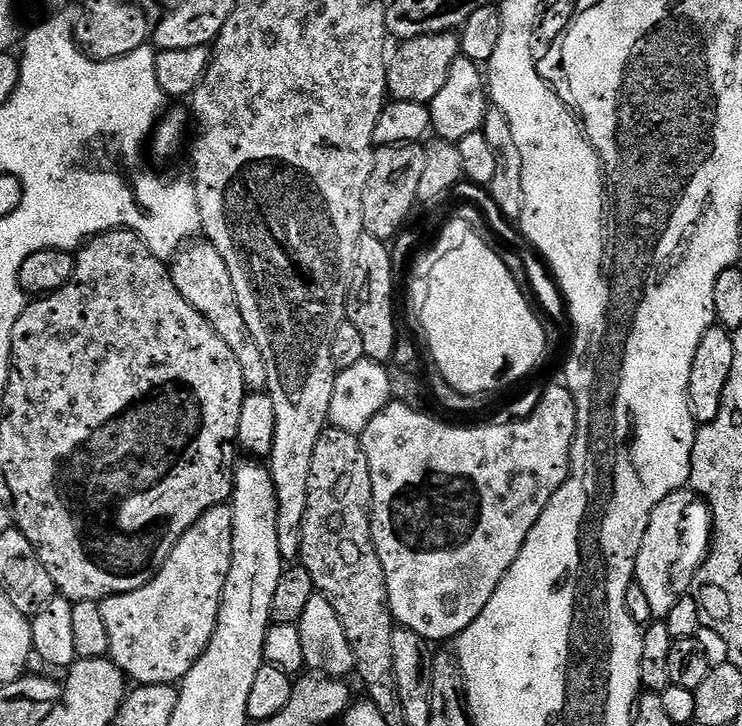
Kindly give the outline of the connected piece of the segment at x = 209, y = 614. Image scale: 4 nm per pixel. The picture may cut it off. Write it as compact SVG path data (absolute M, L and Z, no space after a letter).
M221 506L211 508L177 544L171 545L168 557L156 568L156 576L146 586L130 590L126 594L107 596L100 601L102 619L110 634L108 656L123 670L125 677L137 685L142 684L176 684L184 679L185 674L202 658L206 646L216 629L222 594L226 578L232 565L232 510Z

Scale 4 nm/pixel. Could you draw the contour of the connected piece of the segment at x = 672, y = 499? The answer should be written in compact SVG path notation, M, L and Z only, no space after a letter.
M691 490L675 492L656 504L656 509L650 514L650 526L646 526L646 538L642 538L642 546L638 550L634 577L634 583L642 586L642 591L646 593L653 617L667 618L670 610L674 610L674 605L683 596L689 595L692 579L708 554L713 531L712 513L709 512L707 503Z

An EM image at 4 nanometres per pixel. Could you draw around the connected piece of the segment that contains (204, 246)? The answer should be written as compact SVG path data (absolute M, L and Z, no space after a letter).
M192 242L181 247L180 251L170 261L172 281L190 302L214 326L214 330L234 350L234 358L238 358L238 366L242 366L242 378L245 389L253 392L263 392L267 389L268 379L266 378L266 361L262 359L262 350L254 342L246 322L242 318L242 310L238 306L238 298L234 294L234 282L230 282L230 270L226 270L226 262L222 262L222 254L212 244L207 242Z

